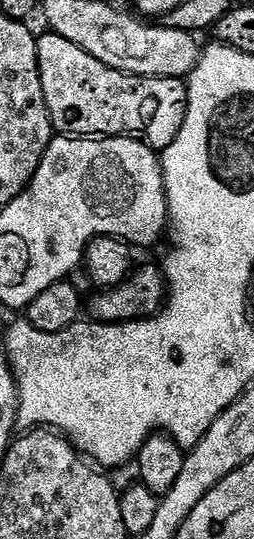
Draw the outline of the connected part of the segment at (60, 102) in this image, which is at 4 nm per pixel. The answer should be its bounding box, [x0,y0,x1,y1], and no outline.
[36,33,188,152]

